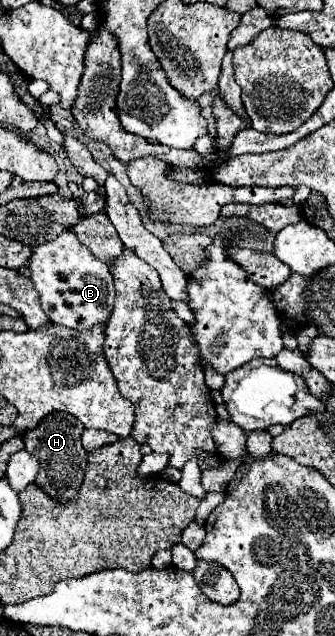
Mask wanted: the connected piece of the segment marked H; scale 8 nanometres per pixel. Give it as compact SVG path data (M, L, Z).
M50 413L46 415L36 429L30 429L22 435L26 443L26 451L34 453L34 457L40 459L40 471L36 477L36 485L48 495L54 497L60 503L68 503L74 497L78 497L78 489L84 481L84 471L88 465L88 453L80 443L84 427L80 421L70 413Z

